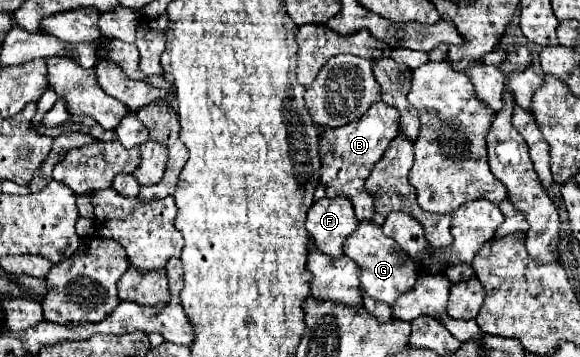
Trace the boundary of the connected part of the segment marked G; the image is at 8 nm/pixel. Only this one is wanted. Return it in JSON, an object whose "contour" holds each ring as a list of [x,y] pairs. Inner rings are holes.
{"contour":[[[371,220],[359,222],[359,226],[353,230],[353,234],[343,242],[343,252],[345,252],[345,256],[349,256],[351,260],[357,262],[357,266],[361,270],[361,276],[359,276],[361,290],[365,294],[373,296],[375,300],[391,304],[395,298],[409,292],[417,280],[415,262],[397,246],[397,242],[393,242],[393,238],[383,234],[381,226],[373,224]]]}

